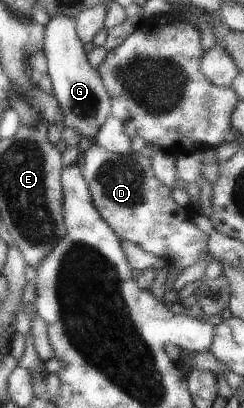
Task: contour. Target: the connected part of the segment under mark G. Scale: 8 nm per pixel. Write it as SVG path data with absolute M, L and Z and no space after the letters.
M50 16L44 26L43 48L47 57L47 74L52 82L52 94L63 110L66 127L76 128L82 136L94 137L112 114L111 97L105 88L99 71L89 65L87 52L79 40L76 20L70 16Z

